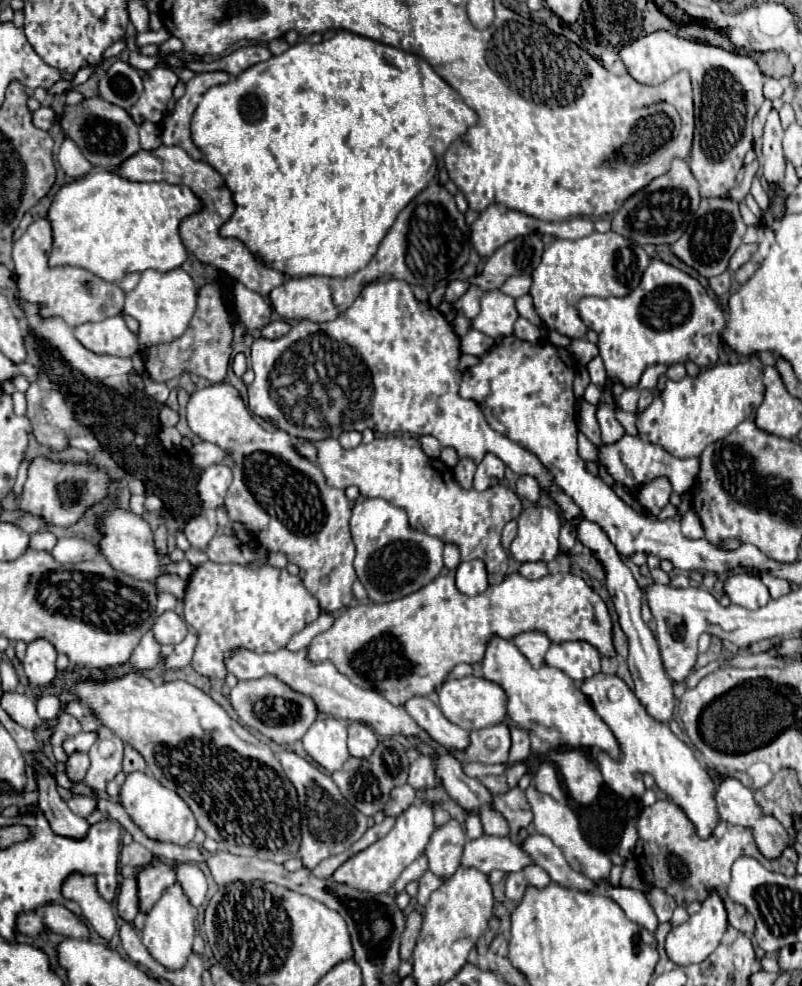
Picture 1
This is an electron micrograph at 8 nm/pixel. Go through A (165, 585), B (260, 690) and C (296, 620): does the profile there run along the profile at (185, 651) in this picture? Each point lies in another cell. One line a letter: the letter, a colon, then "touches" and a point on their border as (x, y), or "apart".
A: apart
B: apart
C: touches (195, 645)

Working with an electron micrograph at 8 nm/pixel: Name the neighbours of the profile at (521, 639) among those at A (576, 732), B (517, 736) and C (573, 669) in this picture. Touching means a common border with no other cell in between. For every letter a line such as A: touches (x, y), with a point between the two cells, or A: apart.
A: touches (525, 655)
B: apart
C: touches (545, 653)

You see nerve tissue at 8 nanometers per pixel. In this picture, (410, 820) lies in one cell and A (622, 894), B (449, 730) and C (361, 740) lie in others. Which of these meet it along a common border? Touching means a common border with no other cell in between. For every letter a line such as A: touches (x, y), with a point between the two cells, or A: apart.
A: apart
B: apart
C: apart

